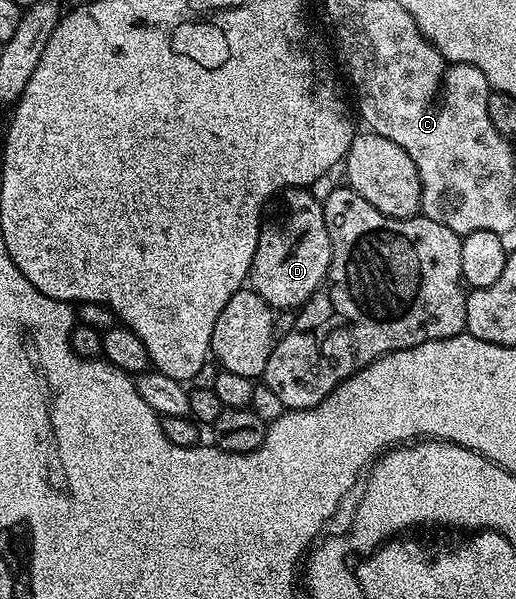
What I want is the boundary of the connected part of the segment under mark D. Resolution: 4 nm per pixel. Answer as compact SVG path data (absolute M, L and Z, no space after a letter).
M287 187L271 200L266 214L260 221L258 245L254 249L254 261L248 270L247 282L251 290L262 297L276 311L296 311L308 302L308 298L323 285L330 269L332 246L330 233L326 233L324 205L306 187Z

